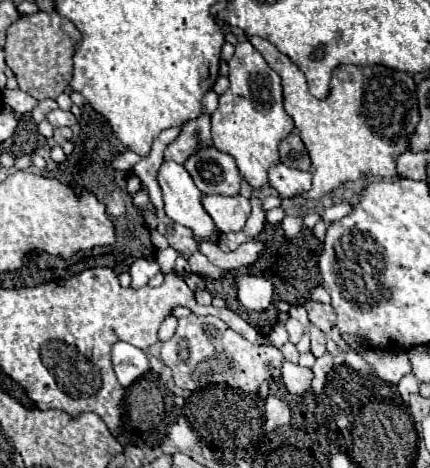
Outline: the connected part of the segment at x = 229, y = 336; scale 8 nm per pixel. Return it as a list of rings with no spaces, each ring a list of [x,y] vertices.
[[[189,314],[179,320],[175,334],[163,344],[161,360],[173,370],[175,384],[185,390],[225,382],[241,392],[259,392],[265,378],[277,380],[281,376],[283,354],[275,346],[253,346],[215,316]]]

